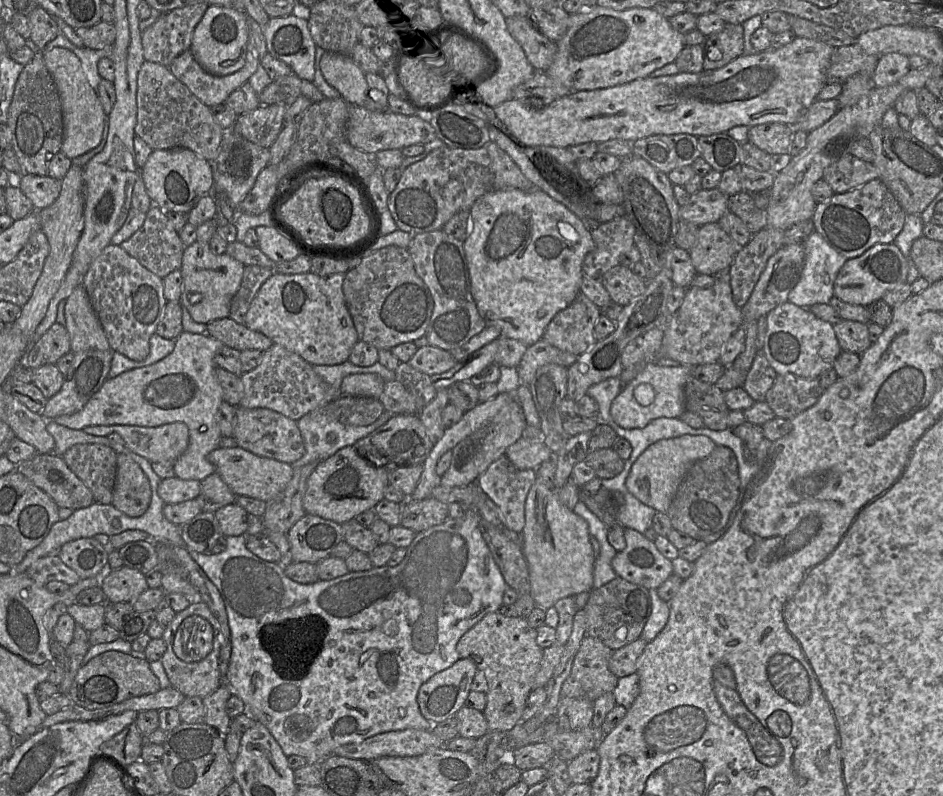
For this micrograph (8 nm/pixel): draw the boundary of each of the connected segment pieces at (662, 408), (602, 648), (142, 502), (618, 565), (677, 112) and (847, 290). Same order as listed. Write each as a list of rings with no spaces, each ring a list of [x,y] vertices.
[[[654,361],[647,362],[613,400],[613,420],[622,428],[636,429],[644,428],[657,418],[679,418],[686,411],[684,386],[692,375],[692,369],[685,365],[661,366]]]
[[[586,635],[574,658],[571,672],[562,685],[561,698],[595,701],[603,694],[613,692],[618,682],[618,677],[609,669],[609,661],[613,651],[597,638]]]
[[[127,454],[117,455],[112,505],[129,517],[140,517],[151,502],[151,486],[141,467]]]
[[[625,527],[626,547],[612,559],[612,567],[616,574],[627,581],[641,585],[646,589],[657,589],[673,574],[672,561],[661,554],[655,544],[642,533]]]
[[[795,37],[789,44],[778,49],[767,49],[762,52],[757,52],[752,55],[741,55],[728,63],[727,65],[714,70],[703,70],[699,73],[679,72],[674,75],[660,76],[660,77],[645,77],[635,79],[622,85],[616,85],[608,88],[571,91],[568,95],[557,98],[551,102],[545,102],[539,108],[535,108],[532,104],[537,102],[527,103],[522,100],[512,98],[504,101],[497,106],[483,107],[480,105],[472,104],[463,105],[462,110],[466,115],[475,121],[482,121],[487,128],[494,127],[507,136],[509,136],[516,143],[525,147],[538,147],[538,146],[553,146],[560,148],[570,148],[583,143],[594,142],[602,143],[612,139],[622,139],[631,143],[638,139],[645,138],[651,135],[672,135],[686,133],[694,136],[709,136],[712,134],[728,132],[729,129],[735,126],[744,125],[748,127],[766,124],[766,123],[782,123],[789,126],[796,126],[801,118],[807,113],[810,106],[817,100],[817,96],[821,89],[826,85],[827,70],[830,64],[830,58],[834,48],[820,41],[807,39],[803,37]]]
[[[878,243],[860,256],[846,260],[834,282],[834,296],[844,302],[867,307],[882,299],[886,292],[907,283],[907,274],[908,263],[901,250],[894,243]]]

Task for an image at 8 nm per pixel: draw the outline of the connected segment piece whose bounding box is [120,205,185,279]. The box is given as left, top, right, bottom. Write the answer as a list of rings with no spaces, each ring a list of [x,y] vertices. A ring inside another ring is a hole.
[[[152,205],[146,213],[143,225],[120,246],[143,267],[162,279],[171,272],[180,270],[185,248],[179,233],[168,220],[166,212],[155,205]]]

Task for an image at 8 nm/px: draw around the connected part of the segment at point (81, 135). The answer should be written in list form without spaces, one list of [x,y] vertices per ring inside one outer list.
[[[57,47],[44,52],[44,62],[55,82],[62,106],[64,139],[61,152],[68,158],[74,159],[100,144],[105,113],[98,94],[87,81],[77,55],[66,48]]]

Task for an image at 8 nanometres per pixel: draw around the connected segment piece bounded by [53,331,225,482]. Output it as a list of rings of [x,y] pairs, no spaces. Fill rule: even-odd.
[[[183,331],[168,356],[152,365],[107,379],[81,410],[56,417],[53,421],[76,430],[94,425],[157,427],[183,422],[189,430],[189,443],[186,451],[173,464],[173,470],[178,478],[201,482],[216,472],[208,455],[219,447],[222,437],[218,410],[223,402],[223,392],[216,377],[215,355],[223,346],[222,342],[208,334]]]

